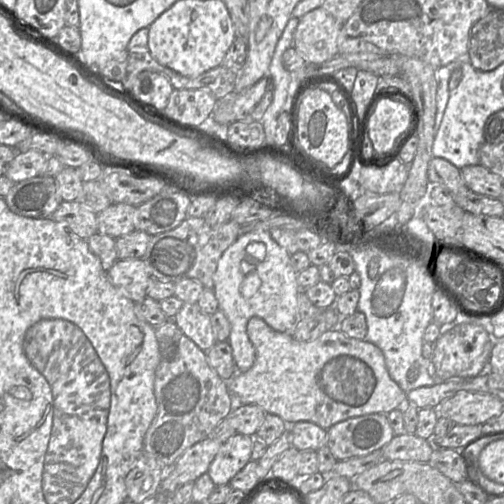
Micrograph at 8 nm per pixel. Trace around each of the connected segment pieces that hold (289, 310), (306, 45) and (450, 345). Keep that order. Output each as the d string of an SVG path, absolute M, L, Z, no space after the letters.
M252 230L241 233L222 254L213 275L214 294L219 310L230 323L228 343L237 372L251 368L255 347L250 342L246 326L251 317L263 319L278 332L291 332L298 321L298 273L291 265L290 254L270 235L269 231Z
M322 7L299 19L293 46L307 63L320 64L339 54L337 39L343 23L339 23Z
M462 323L441 336L434 347L432 362L442 381L480 375L492 350L484 327Z

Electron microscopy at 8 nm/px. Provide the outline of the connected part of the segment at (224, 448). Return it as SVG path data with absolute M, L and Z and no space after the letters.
M236 433L221 446L207 474L216 486L229 484L231 479L251 460L254 436Z

